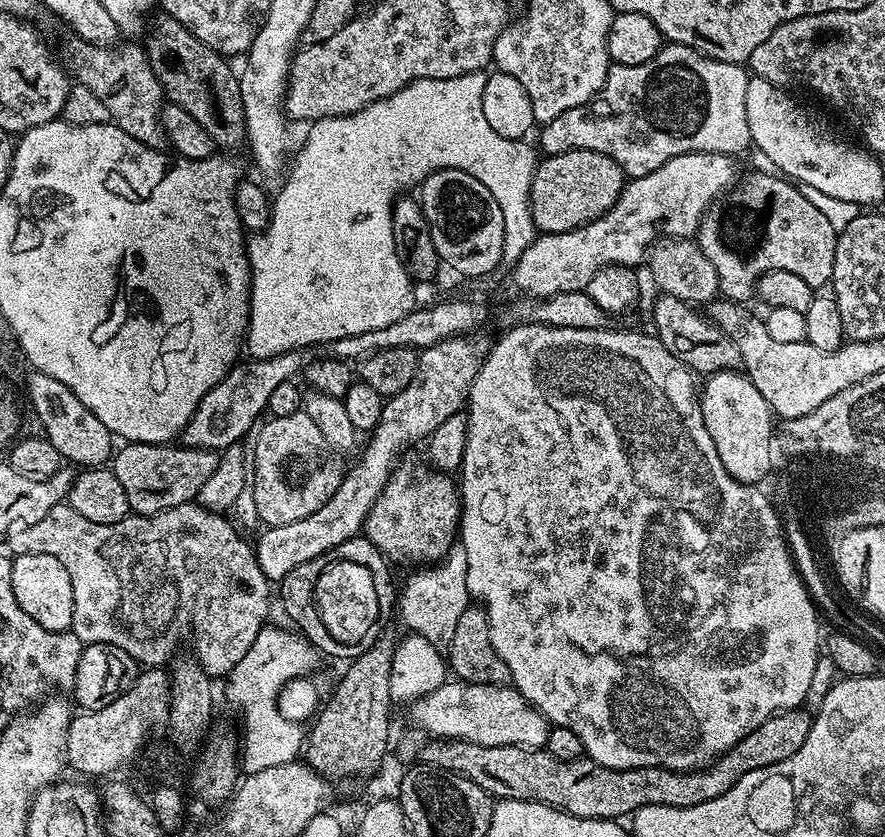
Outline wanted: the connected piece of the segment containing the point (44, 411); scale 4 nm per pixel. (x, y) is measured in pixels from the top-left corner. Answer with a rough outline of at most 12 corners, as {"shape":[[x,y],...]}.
{"shape":[[32,370],[26,395],[61,461],[103,468],[114,437],[58,378]]}

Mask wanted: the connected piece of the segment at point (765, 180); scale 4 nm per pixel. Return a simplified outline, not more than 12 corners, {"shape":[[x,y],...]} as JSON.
{"shape":[[752,172],[705,210],[695,242],[719,295],[770,270],[814,290],[838,232],[780,174]]}

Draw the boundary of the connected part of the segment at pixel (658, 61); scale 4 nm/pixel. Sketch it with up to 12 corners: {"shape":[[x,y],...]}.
{"shape":[[665,43],[612,64],[539,151],[628,178],[752,144],[745,65]]}

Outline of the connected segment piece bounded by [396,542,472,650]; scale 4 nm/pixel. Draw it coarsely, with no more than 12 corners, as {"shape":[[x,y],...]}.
{"shape":[[455,543],[398,594],[413,634],[444,650],[472,602]]}

